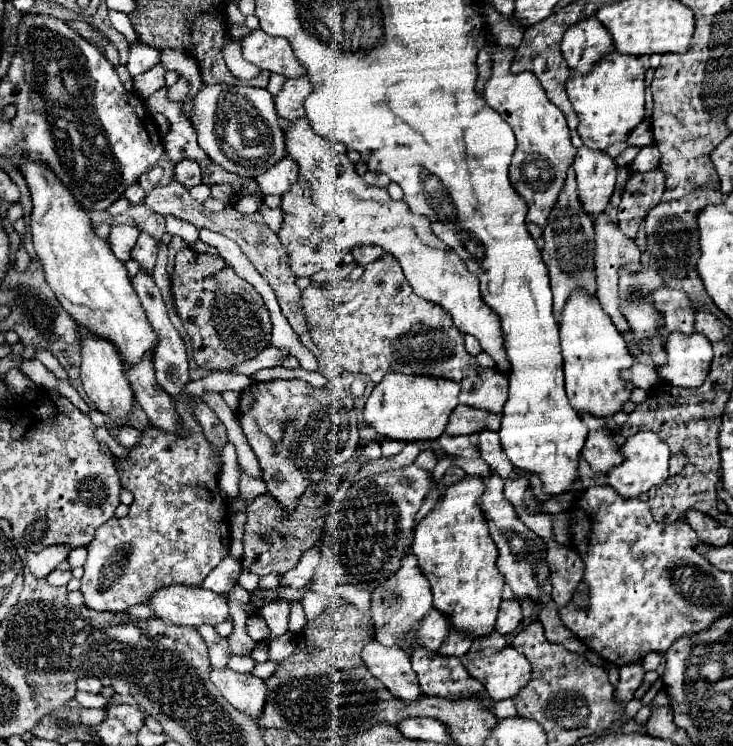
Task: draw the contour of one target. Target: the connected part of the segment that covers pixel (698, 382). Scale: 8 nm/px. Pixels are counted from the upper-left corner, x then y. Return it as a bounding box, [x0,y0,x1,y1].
[658,334,712,388]

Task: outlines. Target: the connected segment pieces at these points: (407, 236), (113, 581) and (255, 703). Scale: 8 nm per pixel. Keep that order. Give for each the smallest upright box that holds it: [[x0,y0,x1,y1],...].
[[278,118,510,376],[80,400,230,612],[210,668,266,718]]

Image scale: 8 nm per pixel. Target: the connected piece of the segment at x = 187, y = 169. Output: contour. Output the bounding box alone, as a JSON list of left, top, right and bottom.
[174,160,200,188]

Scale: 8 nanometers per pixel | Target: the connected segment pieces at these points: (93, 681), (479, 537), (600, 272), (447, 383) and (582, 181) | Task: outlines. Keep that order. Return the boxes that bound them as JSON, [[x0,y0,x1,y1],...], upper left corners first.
[[76,676,102,694],[412,476,504,638],[594,214,640,342],[364,374,460,442],[574,148,616,216]]

